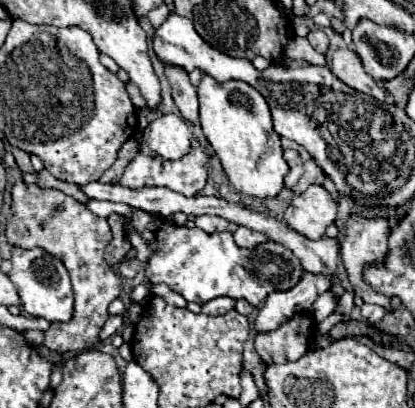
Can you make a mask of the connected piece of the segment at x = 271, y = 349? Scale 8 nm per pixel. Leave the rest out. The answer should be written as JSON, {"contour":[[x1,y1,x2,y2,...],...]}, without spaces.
{"contour":[[309,311,293,315,287,323,269,333,257,333,255,351,265,363,297,361,309,351,315,335,315,319]]}

